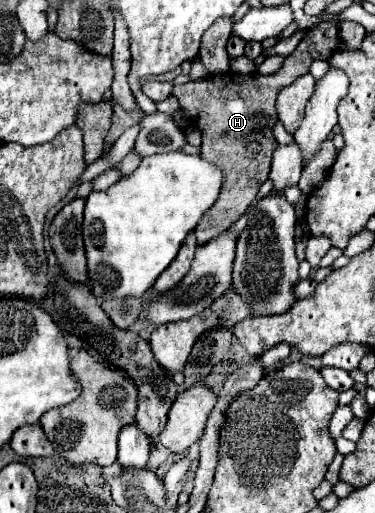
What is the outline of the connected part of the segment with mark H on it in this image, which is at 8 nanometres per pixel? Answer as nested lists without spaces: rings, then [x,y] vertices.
[[[322,22],[300,40],[300,44],[292,54],[284,58],[284,64],[276,74],[240,76],[228,72],[226,76],[208,76],[204,80],[172,88],[172,94],[178,98],[180,108],[186,112],[190,120],[196,122],[196,126],[202,132],[200,156],[216,164],[224,174],[224,184],[216,204],[208,208],[208,212],[204,212],[200,224],[196,226],[200,246],[204,246],[204,242],[216,238],[218,234],[224,234],[254,202],[258,188],[268,178],[276,140],[272,136],[270,122],[262,124],[262,120],[268,114],[276,116],[274,100],[278,90],[292,84],[298,76],[306,74],[310,70],[312,60],[316,58],[326,60],[336,48],[338,48],[338,26],[332,22]]]

